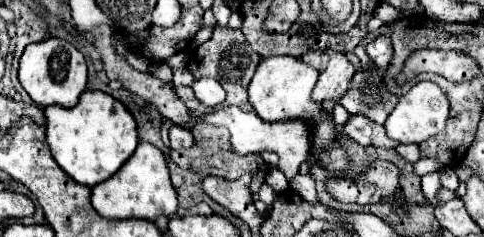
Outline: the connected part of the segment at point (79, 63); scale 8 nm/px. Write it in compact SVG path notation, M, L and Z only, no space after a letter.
M47 38L25 48L19 64L19 82L25 88L25 92L33 98L33 102L41 108L73 108L87 84L87 64L83 54L73 44L59 38Z

